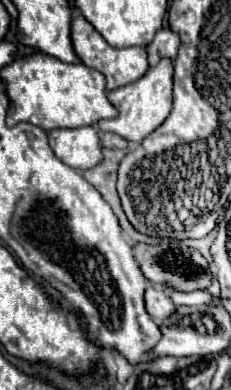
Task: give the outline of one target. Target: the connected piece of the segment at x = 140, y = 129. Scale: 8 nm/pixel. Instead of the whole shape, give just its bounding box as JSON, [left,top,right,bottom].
[98,59,174,143]

